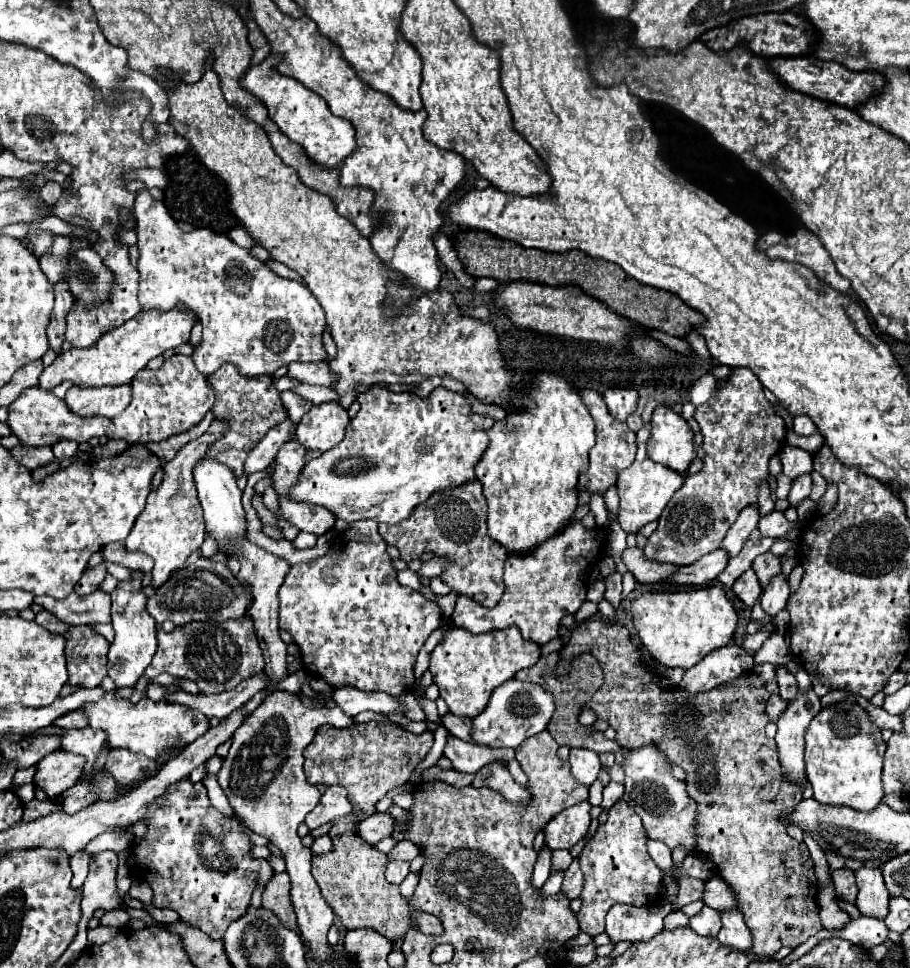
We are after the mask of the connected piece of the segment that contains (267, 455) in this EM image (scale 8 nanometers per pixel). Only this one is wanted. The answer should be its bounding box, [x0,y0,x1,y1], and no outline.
[244,419,292,475]

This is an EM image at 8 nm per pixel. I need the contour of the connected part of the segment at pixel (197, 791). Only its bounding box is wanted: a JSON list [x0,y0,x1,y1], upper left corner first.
[132,777,274,941]

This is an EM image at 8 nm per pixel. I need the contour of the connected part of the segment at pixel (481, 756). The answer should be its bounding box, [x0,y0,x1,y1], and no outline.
[444,737,515,773]

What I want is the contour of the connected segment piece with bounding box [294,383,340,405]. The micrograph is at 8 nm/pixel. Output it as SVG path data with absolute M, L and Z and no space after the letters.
M300 383L294 391L300 393L302 397L310 399L314 405L320 405L324 401L338 401L340 399L340 393L336 389L330 389L330 387L310 387L306 383Z

